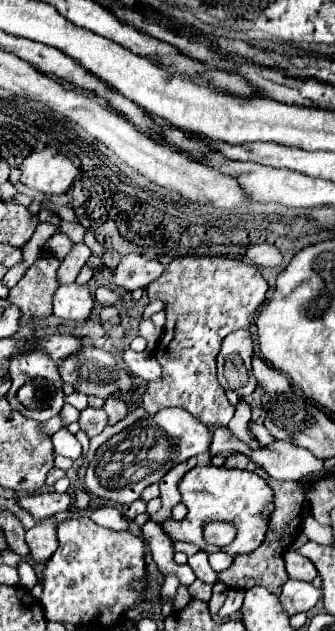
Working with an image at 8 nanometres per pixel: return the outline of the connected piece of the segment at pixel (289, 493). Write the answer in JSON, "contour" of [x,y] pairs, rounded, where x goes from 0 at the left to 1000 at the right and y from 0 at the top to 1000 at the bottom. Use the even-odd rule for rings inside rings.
{"contour":[[[701,718],[672,724],[672,740],[696,740],[696,743],[755,743],[767,753],[779,753],[803,772],[821,781],[821,810],[803,819],[803,842],[791,857],[761,870],[761,876],[737,876],[737,880],[707,880],[696,895],[672,905],[654,908],[654,921],[672,924],[678,930],[701,930],[701,933],[743,933],[761,927],[779,927],[791,933],[803,933],[809,940],[833,943],[839,940],[845,924],[863,918],[857,905],[851,905],[851,889],[845,889],[845,876],[875,864],[875,857],[887,854],[887,848],[899,845],[899,810],[904,810],[904,772],[881,762],[827,762],[815,756],[803,756],[791,750],[791,743],[779,743],[767,734],[743,731],[743,724]]]}

